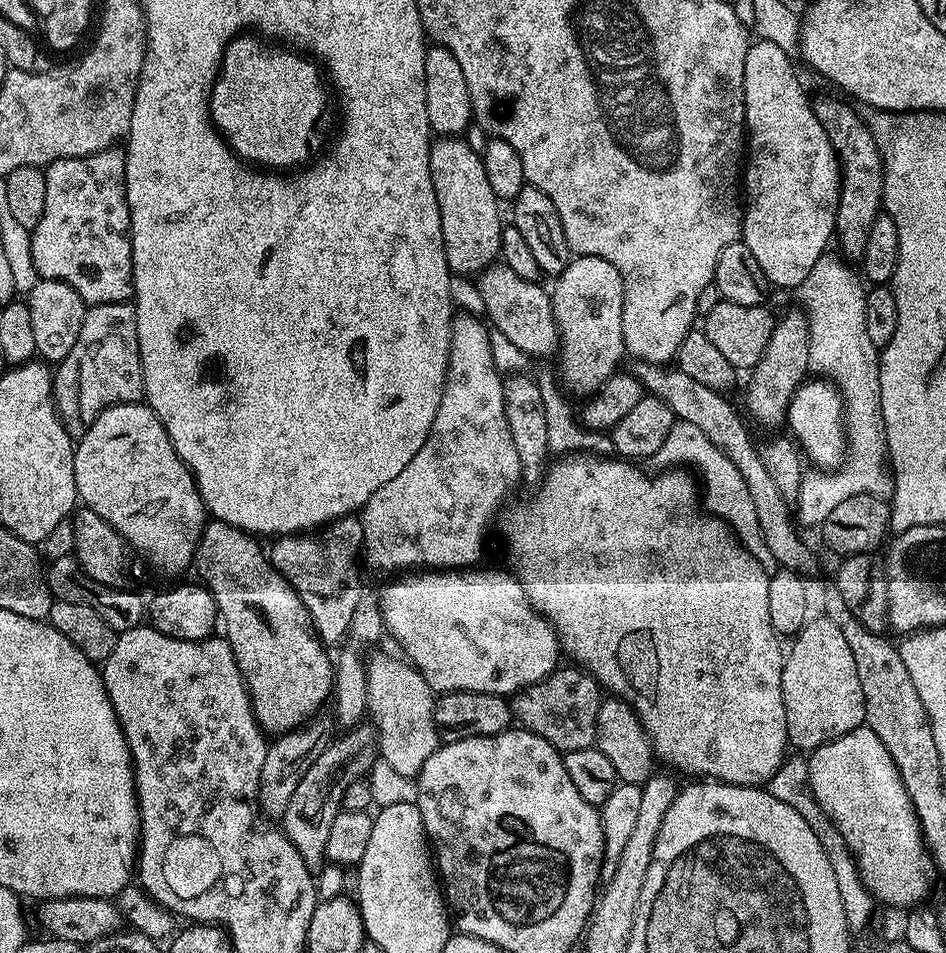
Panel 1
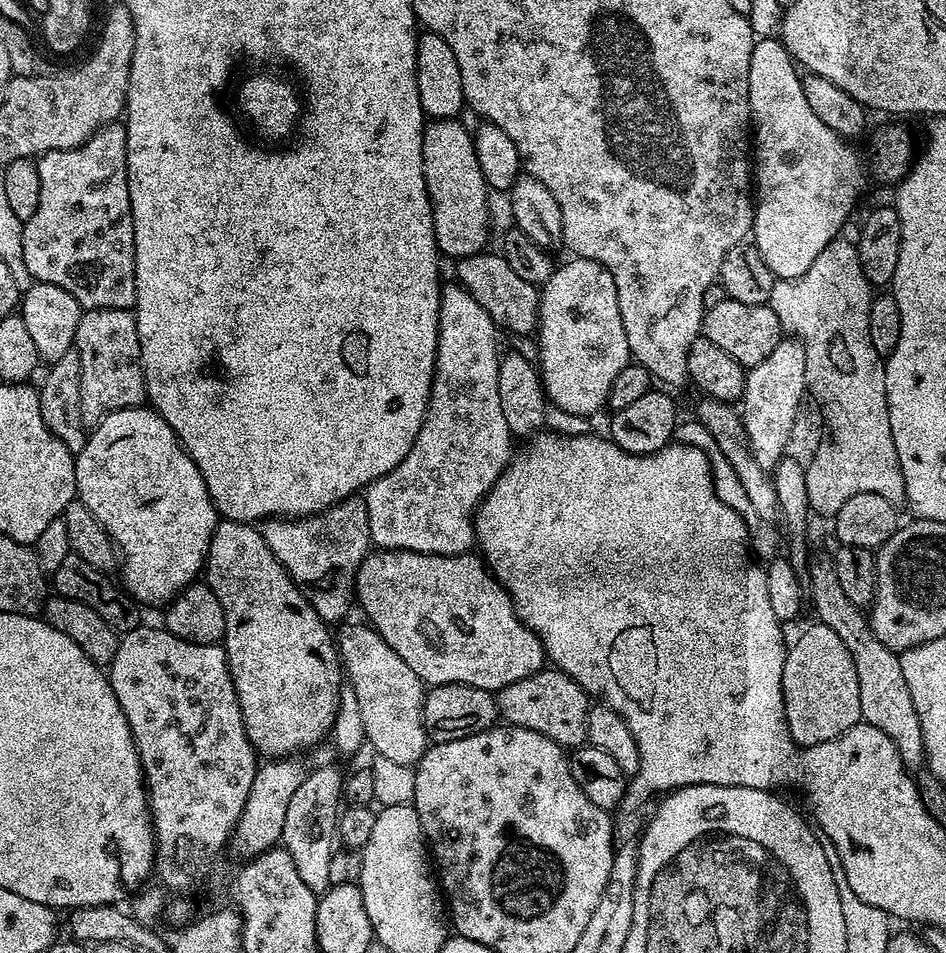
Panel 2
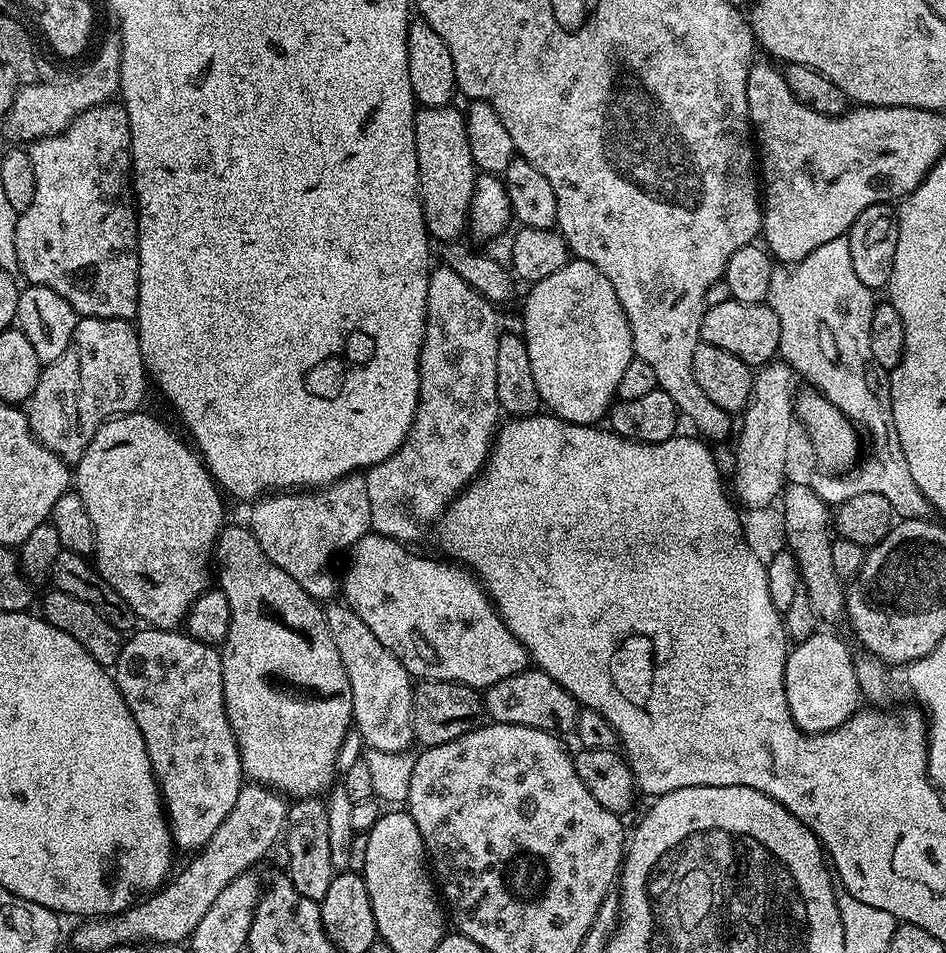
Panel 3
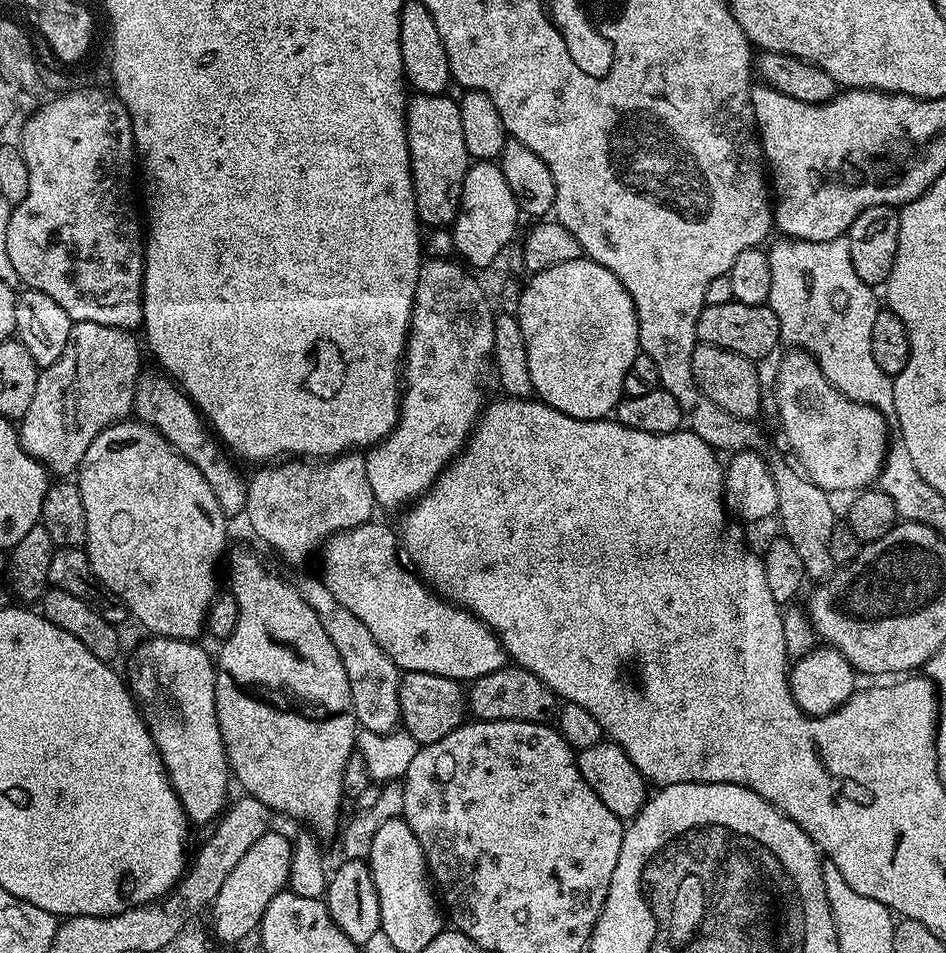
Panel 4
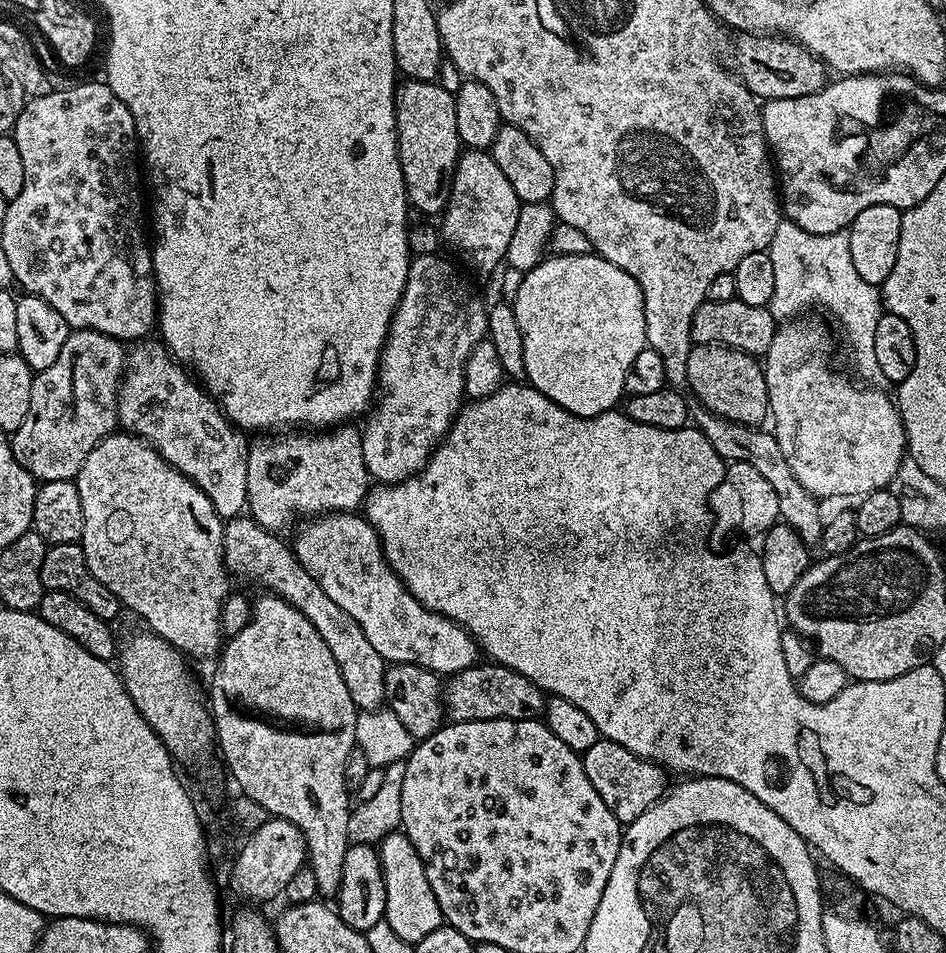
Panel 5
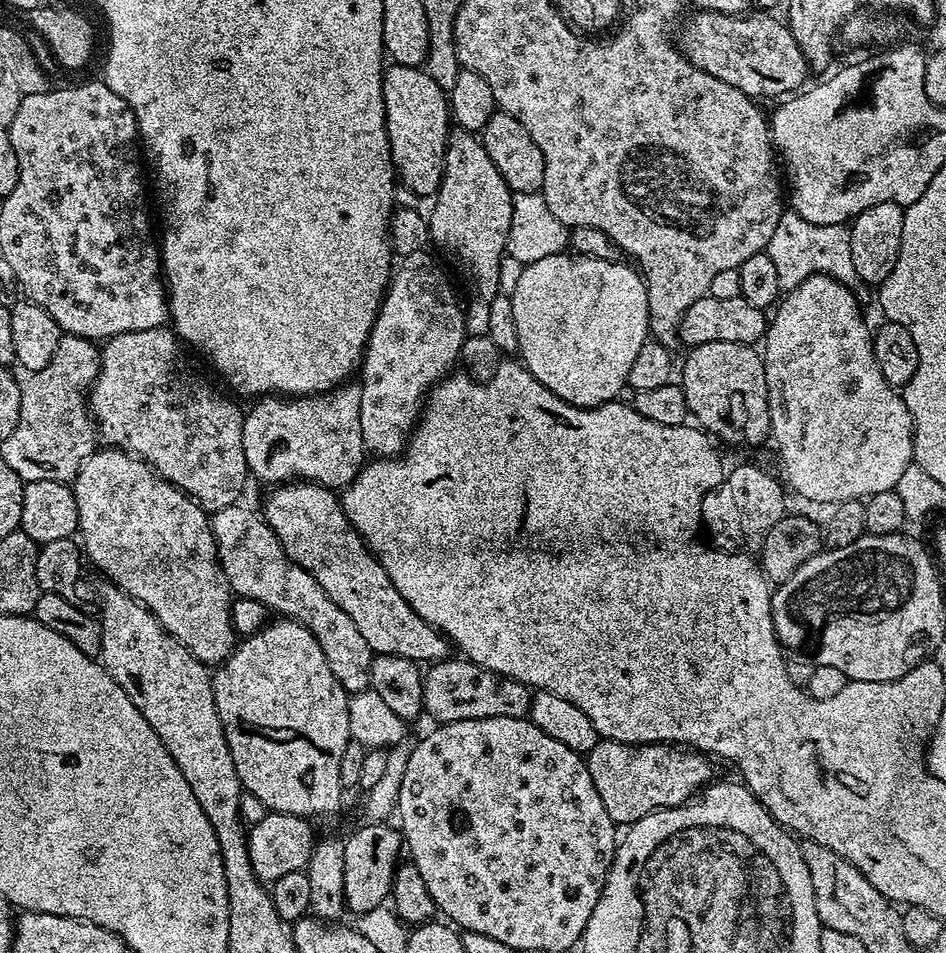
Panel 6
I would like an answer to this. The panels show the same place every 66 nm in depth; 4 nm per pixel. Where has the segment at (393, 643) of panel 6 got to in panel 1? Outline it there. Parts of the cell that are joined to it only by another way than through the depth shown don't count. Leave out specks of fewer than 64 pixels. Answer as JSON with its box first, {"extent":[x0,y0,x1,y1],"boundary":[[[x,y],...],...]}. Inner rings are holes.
{"extent":[378,567,562,698],"boundary":[[[484,567],[404,574],[393,579],[396,581],[378,596],[387,635],[400,643],[407,663],[426,678],[433,693],[481,692],[508,698],[523,688],[547,680],[561,663],[562,649],[556,627],[532,606],[516,577],[508,570],[499,572],[496,568]]]}

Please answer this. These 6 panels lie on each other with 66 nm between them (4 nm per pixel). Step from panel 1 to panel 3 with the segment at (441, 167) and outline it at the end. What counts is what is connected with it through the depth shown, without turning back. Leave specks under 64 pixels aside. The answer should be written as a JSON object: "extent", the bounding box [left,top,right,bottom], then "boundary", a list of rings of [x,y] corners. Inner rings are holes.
{"extent":[414,106,478,241],"boundary":[[[456,106],[421,107],[414,122],[414,138],[418,150],[420,201],[428,235],[433,241],[459,241],[469,227],[468,215],[471,212],[471,199],[474,198],[478,175],[474,158],[470,158],[464,112],[456,109]]]}

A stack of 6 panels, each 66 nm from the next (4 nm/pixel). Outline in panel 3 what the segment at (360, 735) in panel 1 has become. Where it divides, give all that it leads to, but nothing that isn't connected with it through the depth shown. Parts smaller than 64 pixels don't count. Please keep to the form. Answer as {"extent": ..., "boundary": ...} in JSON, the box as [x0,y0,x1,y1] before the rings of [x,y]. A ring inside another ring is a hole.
{"extent":[286,798,334,902],"boundary":[[[300,798],[288,809],[286,825],[286,844],[288,840],[288,872],[286,879],[302,894],[302,898],[310,898],[319,902],[326,898],[326,890],[330,890],[330,882],[334,875],[330,860],[330,842],[334,829],[328,825],[328,808],[320,798]]]}

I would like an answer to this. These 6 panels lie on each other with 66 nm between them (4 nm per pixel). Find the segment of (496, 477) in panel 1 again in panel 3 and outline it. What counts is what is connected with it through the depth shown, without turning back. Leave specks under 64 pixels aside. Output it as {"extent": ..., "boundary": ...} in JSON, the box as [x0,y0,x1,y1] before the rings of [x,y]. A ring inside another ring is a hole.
{"extent":[364,266,502,542],"boundary":[[[447,266],[439,267],[433,267],[428,278],[424,341],[422,342],[422,350],[420,351],[420,397],[418,398],[414,420],[410,426],[410,430],[406,434],[406,438],[402,442],[402,446],[398,446],[398,450],[394,450],[394,454],[390,454],[390,458],[386,458],[382,462],[375,464],[374,467],[367,469],[364,476],[366,491],[370,493],[370,522],[372,523],[372,531],[377,532],[380,536],[389,536],[390,539],[401,542],[412,542],[408,540],[422,539],[424,531],[428,527],[429,531],[439,521],[440,517],[444,515],[444,511],[448,509],[449,504],[452,503],[452,499],[459,492],[464,491],[479,476],[480,471],[484,468],[484,463],[488,461],[496,429],[502,420],[502,409],[498,402],[498,382],[496,380],[498,338],[502,334],[502,327],[500,328],[499,322],[496,321],[497,309],[485,296],[478,294],[478,290],[474,290],[465,280],[458,278],[458,274],[454,270],[450,270]]]}

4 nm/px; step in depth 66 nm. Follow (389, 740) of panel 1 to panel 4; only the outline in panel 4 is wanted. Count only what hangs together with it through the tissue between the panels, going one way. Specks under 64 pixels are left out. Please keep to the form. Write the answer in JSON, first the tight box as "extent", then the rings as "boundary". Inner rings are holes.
{"extent":[296,576,400,732],"boundary":[[[313,576],[297,579],[296,589],[306,602],[306,606],[310,606],[314,614],[318,614],[318,622],[322,622],[326,634],[330,634],[330,642],[338,646],[342,666],[346,666],[346,678],[350,678],[350,694],[354,698],[357,725],[365,732],[397,731],[400,724],[400,669],[384,653],[382,646],[374,642],[374,634],[370,634],[370,630],[366,630],[366,626],[362,626],[362,622],[358,622],[358,618],[354,618],[354,614],[350,614],[350,610],[346,610],[346,606],[342,606],[342,602],[338,602],[334,594],[330,594],[330,590],[326,590],[323,579]]]}

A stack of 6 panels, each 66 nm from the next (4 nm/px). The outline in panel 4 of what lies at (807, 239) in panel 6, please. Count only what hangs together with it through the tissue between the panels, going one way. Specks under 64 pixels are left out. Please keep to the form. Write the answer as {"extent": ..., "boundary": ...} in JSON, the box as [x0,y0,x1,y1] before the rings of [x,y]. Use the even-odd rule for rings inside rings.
{"extent":[767,235,894,414],"boundary":[[[847,235],[839,236],[833,240],[826,242],[806,242],[805,240],[794,240],[791,238],[780,238],[773,248],[767,249],[770,258],[770,294],[768,295],[768,307],[774,310],[774,314],[778,318],[778,326],[780,327],[780,339],[789,349],[807,350],[811,354],[813,360],[818,362],[818,366],[822,370],[822,374],[826,374],[826,378],[834,385],[835,388],[847,400],[854,400],[857,404],[869,404],[870,407],[878,409],[879,412],[885,414],[894,413],[894,386],[892,385],[893,377],[886,375],[878,366],[878,362],[874,362],[874,354],[870,350],[870,334],[874,330],[874,318],[878,311],[876,305],[876,296],[873,285],[862,282],[862,278],[858,278],[858,274],[854,274],[854,262],[850,262],[850,242]]]}

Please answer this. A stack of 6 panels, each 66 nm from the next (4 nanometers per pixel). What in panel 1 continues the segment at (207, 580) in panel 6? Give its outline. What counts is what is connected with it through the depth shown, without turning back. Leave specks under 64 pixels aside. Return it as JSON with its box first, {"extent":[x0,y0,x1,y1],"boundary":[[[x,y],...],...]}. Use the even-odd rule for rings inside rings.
{"extent":[74,402,206,576],"boundary":[[[144,402],[115,404],[94,418],[86,434],[75,441],[74,447],[74,482],[79,503],[106,518],[106,522],[122,534],[128,547],[139,555],[141,552],[158,571],[174,576],[189,567],[206,523],[206,509],[192,471],[184,465],[182,458],[178,458],[158,414],[154,414]]]}

